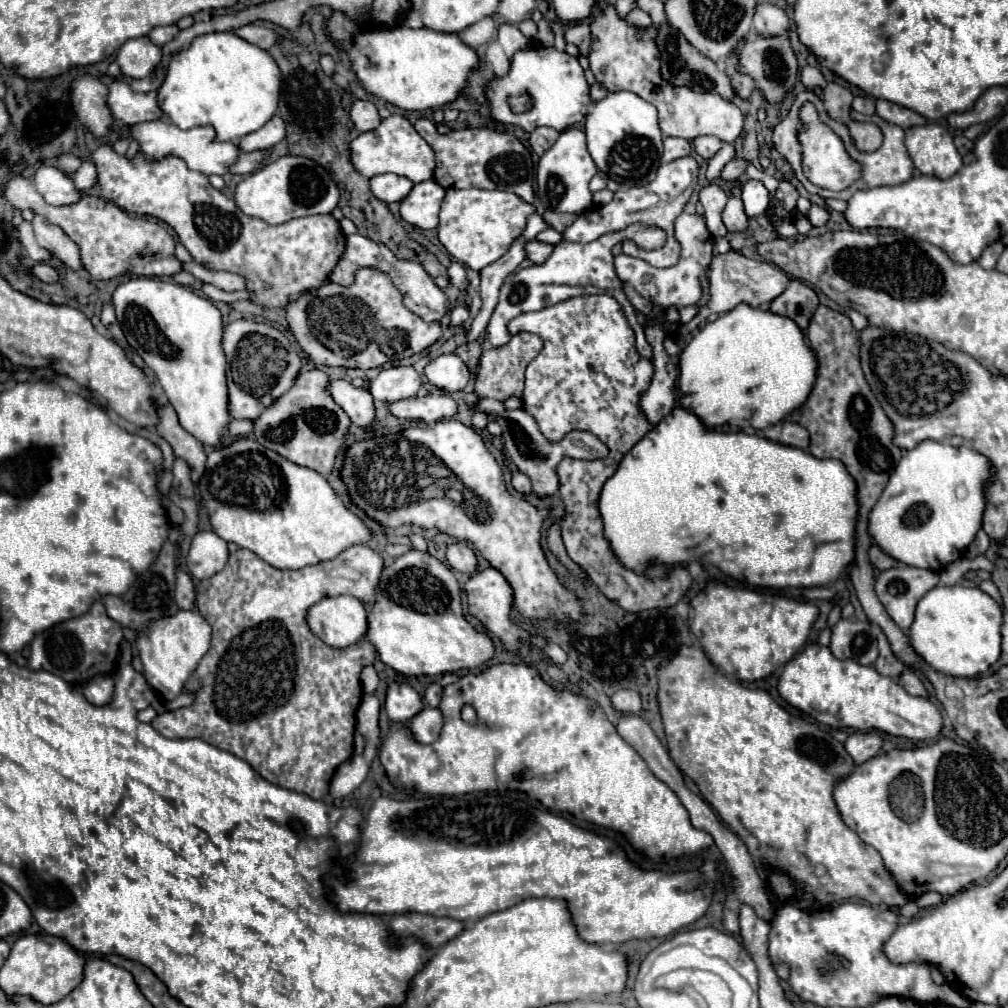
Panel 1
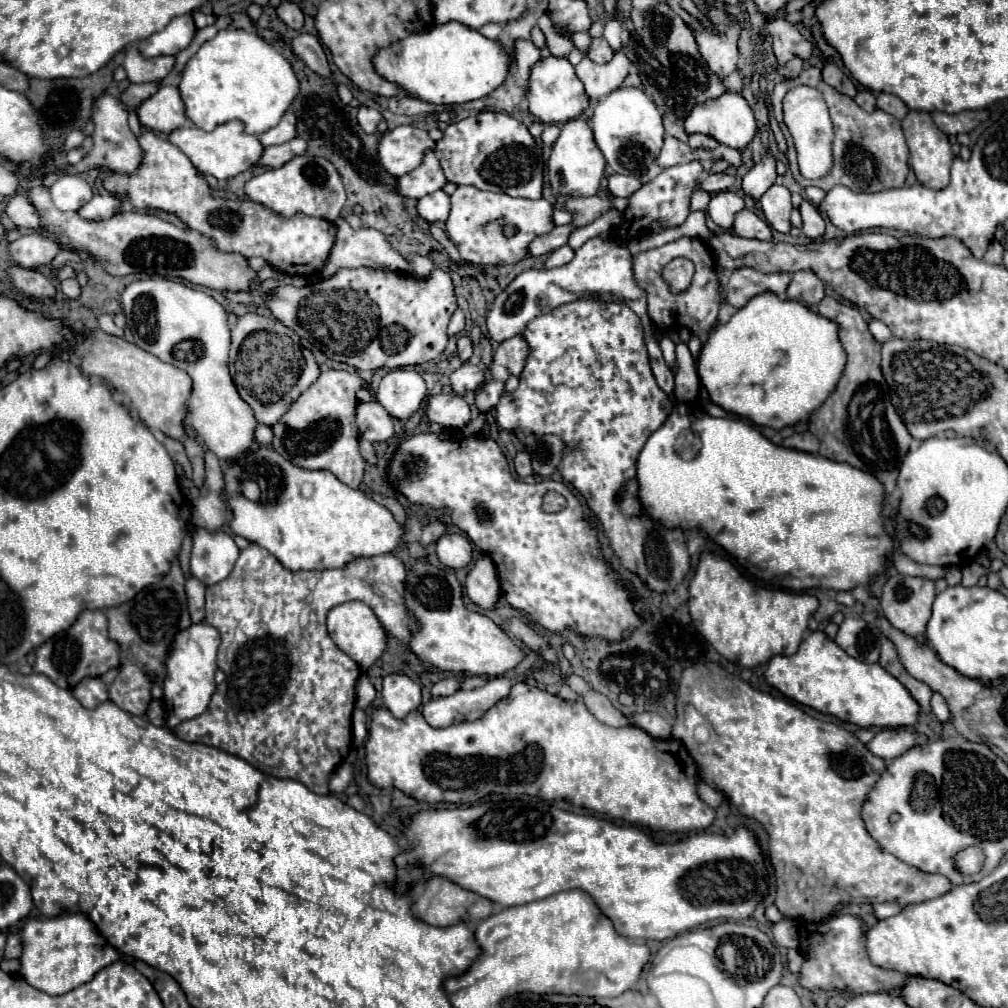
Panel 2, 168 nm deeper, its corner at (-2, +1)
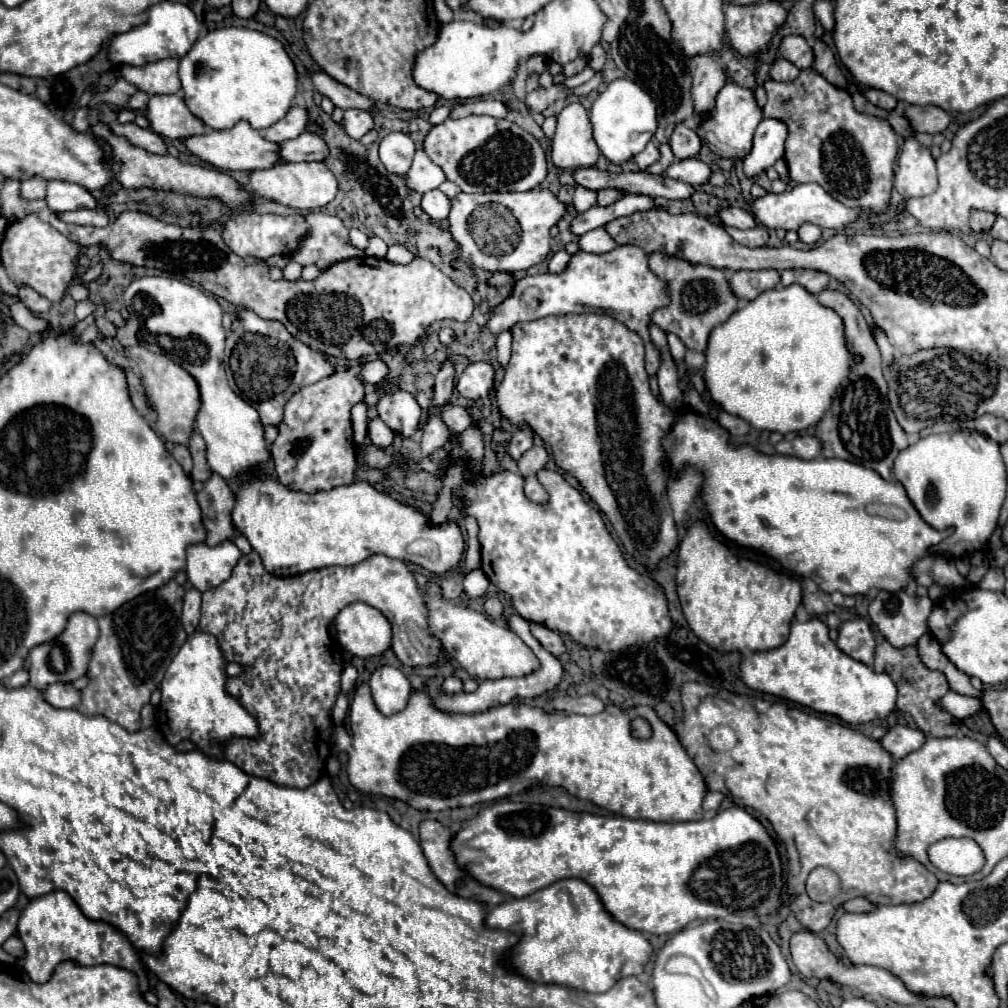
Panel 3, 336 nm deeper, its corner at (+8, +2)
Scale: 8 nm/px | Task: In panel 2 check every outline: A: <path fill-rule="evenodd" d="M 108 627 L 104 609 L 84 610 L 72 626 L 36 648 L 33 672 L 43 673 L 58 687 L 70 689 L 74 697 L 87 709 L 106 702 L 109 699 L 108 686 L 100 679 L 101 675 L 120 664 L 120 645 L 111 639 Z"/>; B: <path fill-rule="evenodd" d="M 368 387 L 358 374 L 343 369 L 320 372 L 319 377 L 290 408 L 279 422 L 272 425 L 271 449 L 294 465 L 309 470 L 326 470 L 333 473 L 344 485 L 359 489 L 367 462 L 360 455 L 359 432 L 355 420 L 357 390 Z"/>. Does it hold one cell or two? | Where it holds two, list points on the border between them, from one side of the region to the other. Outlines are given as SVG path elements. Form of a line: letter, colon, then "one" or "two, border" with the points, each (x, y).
A: two, border (100, 677), (86, 676), (71, 690)
B: one

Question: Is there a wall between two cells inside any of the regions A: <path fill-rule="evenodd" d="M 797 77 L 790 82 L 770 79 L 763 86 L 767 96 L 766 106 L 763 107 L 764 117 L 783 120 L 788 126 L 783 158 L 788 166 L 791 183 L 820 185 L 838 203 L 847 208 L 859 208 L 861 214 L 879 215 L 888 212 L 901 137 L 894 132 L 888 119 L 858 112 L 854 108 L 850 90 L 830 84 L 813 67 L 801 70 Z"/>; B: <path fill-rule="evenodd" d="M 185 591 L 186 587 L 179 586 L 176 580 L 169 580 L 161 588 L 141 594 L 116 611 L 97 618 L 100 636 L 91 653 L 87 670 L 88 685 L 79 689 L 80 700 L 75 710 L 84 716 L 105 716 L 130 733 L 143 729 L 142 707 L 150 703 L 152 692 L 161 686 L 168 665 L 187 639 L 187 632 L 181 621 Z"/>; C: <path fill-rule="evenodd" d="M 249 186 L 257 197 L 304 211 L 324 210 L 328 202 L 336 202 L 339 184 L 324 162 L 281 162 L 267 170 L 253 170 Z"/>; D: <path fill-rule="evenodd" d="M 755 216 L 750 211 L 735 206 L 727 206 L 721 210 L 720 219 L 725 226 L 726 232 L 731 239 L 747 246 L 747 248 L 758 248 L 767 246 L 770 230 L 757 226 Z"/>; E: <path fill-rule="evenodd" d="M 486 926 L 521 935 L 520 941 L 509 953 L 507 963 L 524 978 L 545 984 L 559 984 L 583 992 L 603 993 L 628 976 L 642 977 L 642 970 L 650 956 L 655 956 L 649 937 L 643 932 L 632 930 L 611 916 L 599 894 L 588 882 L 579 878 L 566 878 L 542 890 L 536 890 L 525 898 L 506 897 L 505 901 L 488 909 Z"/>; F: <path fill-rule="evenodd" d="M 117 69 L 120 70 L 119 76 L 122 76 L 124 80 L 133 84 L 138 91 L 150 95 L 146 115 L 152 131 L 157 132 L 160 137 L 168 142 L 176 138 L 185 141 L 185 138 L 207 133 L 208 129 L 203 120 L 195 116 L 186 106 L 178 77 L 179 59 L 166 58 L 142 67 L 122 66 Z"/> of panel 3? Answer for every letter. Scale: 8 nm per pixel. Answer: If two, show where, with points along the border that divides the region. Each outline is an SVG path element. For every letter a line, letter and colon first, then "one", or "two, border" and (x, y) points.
A: one
B: one
C: one
D: two, border (756, 224), (754, 227), (747, 229), (732, 226), (725, 227)
E: one
F: two, border (181, 94), (176, 92), (150, 95)

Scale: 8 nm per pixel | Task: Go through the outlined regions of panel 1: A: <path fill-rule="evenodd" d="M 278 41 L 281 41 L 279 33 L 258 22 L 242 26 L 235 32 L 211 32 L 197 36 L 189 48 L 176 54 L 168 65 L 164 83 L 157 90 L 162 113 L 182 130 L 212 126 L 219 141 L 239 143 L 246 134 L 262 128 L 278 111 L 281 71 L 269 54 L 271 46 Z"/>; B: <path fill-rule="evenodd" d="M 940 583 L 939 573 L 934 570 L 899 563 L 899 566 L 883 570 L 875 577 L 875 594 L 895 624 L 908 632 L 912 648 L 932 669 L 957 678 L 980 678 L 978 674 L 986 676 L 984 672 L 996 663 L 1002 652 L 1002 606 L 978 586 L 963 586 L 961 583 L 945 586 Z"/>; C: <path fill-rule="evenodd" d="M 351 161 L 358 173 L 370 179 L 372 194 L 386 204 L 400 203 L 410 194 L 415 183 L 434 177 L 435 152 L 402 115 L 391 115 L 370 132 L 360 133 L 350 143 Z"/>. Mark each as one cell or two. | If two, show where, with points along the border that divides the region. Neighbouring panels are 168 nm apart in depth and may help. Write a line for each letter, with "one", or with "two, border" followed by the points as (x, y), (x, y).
A: two, border (235, 32), (238, 36), (268, 51)
B: two, border (939, 584), (932, 587), (917, 602), (914, 610), (914, 619), (908, 631)
C: two, border (369, 178), (380, 173), (393, 172), (405, 175), (414, 183)

